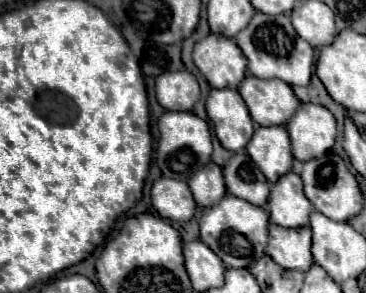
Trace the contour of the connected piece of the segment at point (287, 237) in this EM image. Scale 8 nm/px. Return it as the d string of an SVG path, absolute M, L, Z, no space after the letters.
M270 225L270 239L266 253L282 269L298 269L306 273L314 263L310 243L312 243L310 227L286 229L278 225Z

